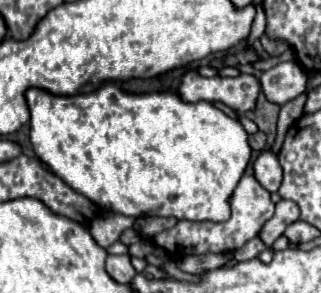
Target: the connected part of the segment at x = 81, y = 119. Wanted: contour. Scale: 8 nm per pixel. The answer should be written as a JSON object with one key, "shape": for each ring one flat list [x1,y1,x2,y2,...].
{"shape":[[108,82,102,84,98,90,90,92,90,94,76,94,76,96,54,96,48,94,44,90,28,90,26,92,26,100,30,106,30,142,32,148,36,152,36,156,46,162,50,166,50,170,62,178,72,190,76,190,78,194,86,196,90,202,94,202,100,210,110,212,110,214,124,214,124,216,174,216,178,220,194,220,194,222,226,222,230,218,230,198,232,192,236,190,236,184,240,182,240,176,244,174,250,156,252,156,252,148,248,144,248,134,244,130,244,126,234,120,228,118,222,110,214,108,208,102,182,102,182,98,174,92,154,92,154,94,126,94,122,90,116,88,116,84]]}

